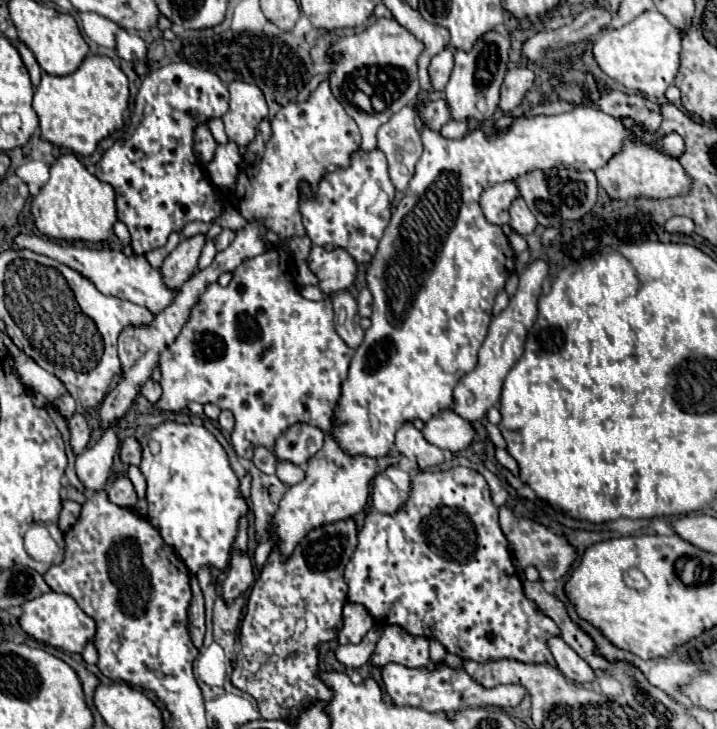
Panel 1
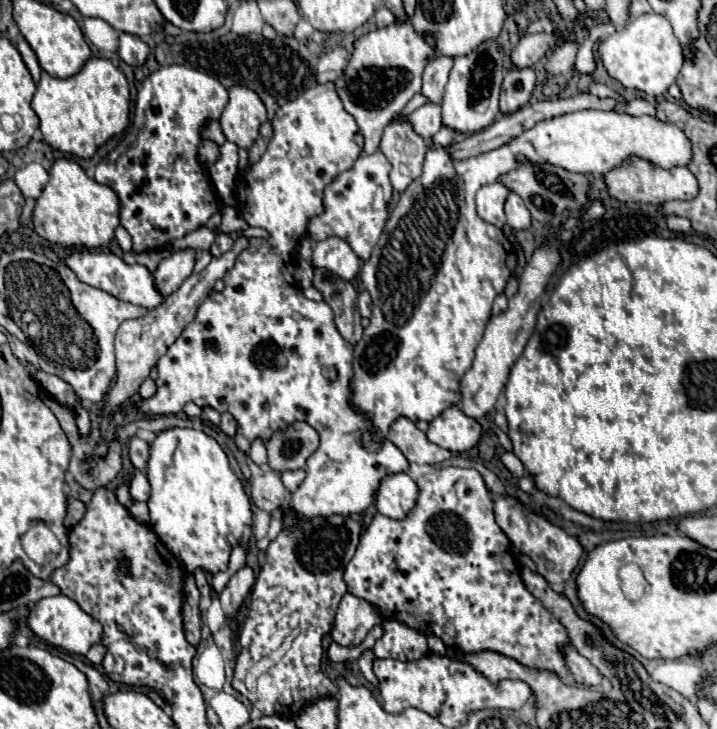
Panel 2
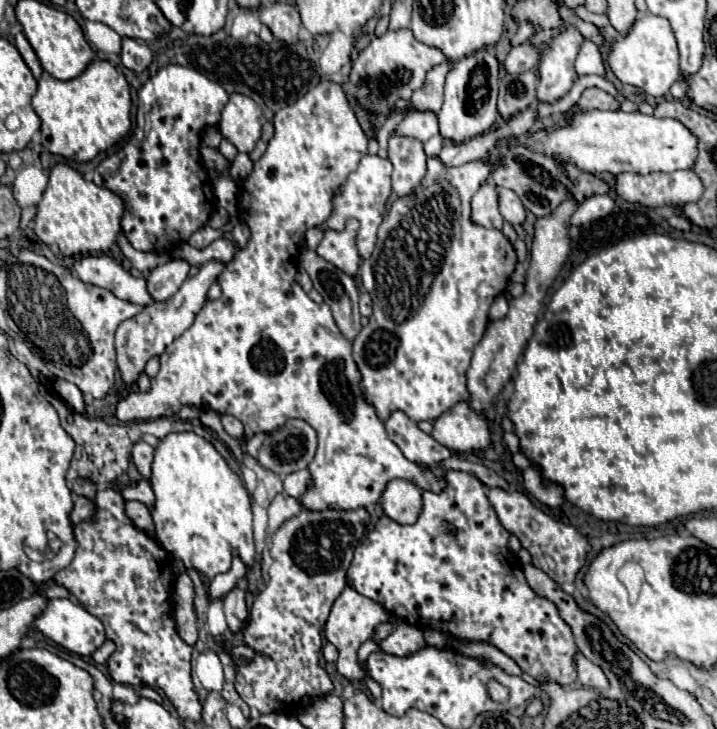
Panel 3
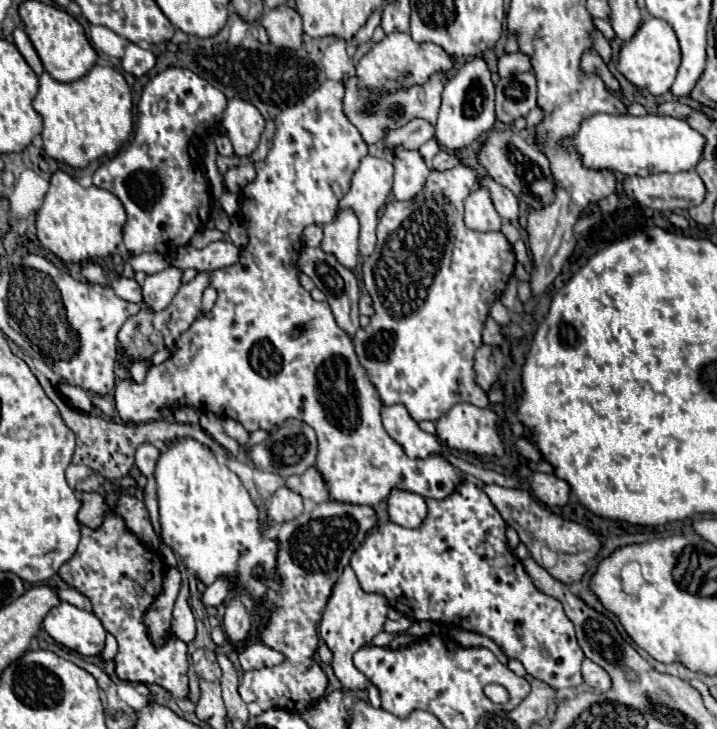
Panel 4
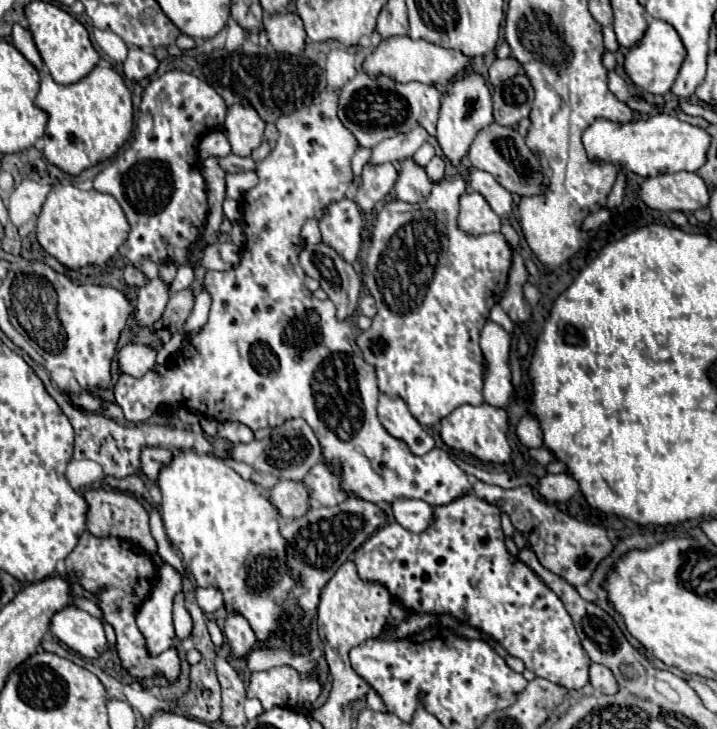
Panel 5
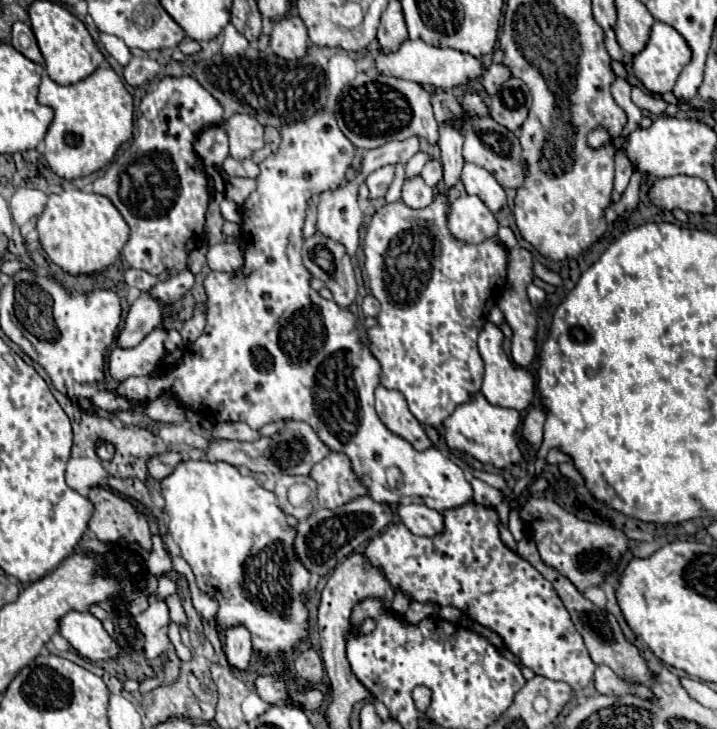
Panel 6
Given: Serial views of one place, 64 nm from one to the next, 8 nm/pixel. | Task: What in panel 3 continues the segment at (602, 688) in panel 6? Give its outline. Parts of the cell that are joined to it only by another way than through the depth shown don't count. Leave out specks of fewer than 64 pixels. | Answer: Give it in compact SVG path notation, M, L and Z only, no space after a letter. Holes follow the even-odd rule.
M580 652L576 654L576 670L578 670L578 682L582 686L598 688L598 690L608 686L608 680L602 674L602 670L594 662L590 662L586 656L582 656Z

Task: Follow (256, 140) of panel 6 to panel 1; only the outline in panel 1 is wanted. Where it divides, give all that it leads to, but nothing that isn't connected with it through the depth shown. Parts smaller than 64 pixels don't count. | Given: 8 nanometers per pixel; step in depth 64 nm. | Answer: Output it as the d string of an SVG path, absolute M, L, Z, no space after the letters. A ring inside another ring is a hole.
M234 80L232 84L228 84L228 90L230 108L222 116L226 134L232 142L248 146L256 134L256 126L260 124L260 120L268 118L268 104L256 84Z

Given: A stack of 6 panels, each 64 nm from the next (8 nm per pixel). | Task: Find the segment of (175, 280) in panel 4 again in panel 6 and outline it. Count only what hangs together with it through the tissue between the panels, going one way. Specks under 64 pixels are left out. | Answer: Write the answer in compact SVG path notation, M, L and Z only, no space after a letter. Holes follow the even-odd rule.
M142 292L140 298L130 306L124 330L118 334L118 346L132 348L142 342L156 326L162 324L164 306L150 292Z

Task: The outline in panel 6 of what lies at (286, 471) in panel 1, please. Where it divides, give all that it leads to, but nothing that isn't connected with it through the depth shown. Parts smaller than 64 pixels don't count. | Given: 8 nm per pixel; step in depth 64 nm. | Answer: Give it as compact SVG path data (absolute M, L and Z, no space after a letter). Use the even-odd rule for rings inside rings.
M330 452L322 462L318 462L310 478L318 486L318 504L322 508L338 508L358 496L364 496L364 486L356 480L350 460L344 454Z

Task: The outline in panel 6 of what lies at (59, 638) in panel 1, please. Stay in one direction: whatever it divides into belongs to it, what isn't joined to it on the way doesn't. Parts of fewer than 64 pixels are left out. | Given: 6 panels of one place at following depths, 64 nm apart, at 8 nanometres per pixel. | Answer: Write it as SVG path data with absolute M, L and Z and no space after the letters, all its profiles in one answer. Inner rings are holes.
M70 610L58 622L58 634L68 640L68 644L84 658L108 660L118 654L118 644L110 638L98 618L90 612Z

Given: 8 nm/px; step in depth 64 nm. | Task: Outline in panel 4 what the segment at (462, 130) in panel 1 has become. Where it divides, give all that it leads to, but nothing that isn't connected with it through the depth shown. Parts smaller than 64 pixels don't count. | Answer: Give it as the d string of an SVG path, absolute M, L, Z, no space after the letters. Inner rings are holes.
M432 138L432 140L428 140L426 144L422 144L420 146L420 154L424 156L424 160L430 164L432 162L432 158L436 156L440 152L440 146L438 146L438 142Z

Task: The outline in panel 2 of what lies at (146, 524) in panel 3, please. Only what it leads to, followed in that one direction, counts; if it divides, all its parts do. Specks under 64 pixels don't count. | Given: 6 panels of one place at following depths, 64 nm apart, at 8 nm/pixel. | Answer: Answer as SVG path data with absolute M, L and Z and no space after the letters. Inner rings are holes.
M134 502L130 512L132 512L132 516L134 516L138 522L148 524L148 506L146 506L146 502Z

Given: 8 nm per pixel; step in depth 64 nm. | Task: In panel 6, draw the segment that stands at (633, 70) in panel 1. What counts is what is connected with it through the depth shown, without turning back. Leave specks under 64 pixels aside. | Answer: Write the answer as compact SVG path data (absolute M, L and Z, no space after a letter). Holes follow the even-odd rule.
M656 20L652 24L650 38L648 38L644 50L634 54L634 58L632 58L632 70L634 70L634 76L642 82L642 86L646 90L664 94L664 92L670 92L674 88L680 70L690 62L690 58L692 58L692 52L688 48L686 40L672 26Z

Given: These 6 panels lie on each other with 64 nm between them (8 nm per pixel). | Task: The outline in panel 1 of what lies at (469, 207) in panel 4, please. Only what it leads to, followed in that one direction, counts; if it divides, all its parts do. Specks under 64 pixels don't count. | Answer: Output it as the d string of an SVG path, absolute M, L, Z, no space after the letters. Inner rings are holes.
M512 180L500 182L500 184L484 190L482 198L480 198L480 206L482 206L486 220L492 224L498 224L498 226L508 224L510 222L508 208L512 206L512 200L516 200L516 196L520 196L520 192Z

